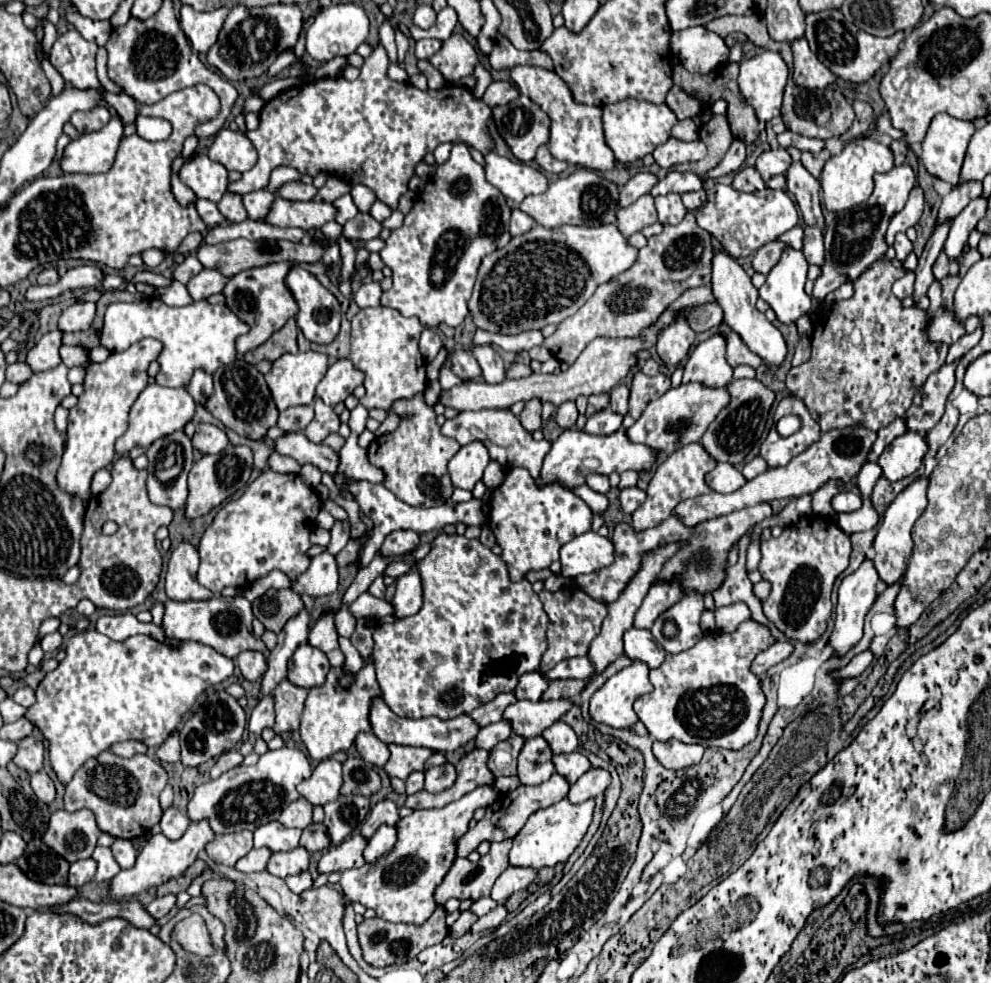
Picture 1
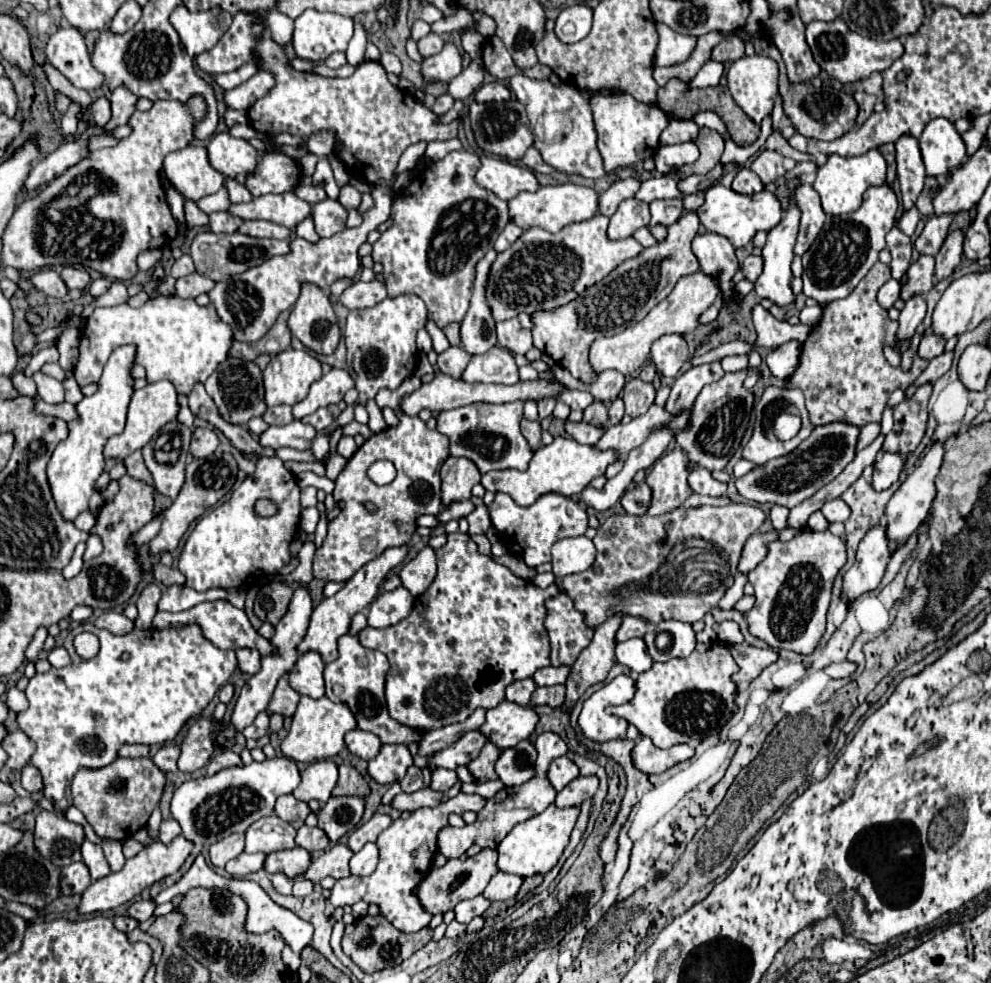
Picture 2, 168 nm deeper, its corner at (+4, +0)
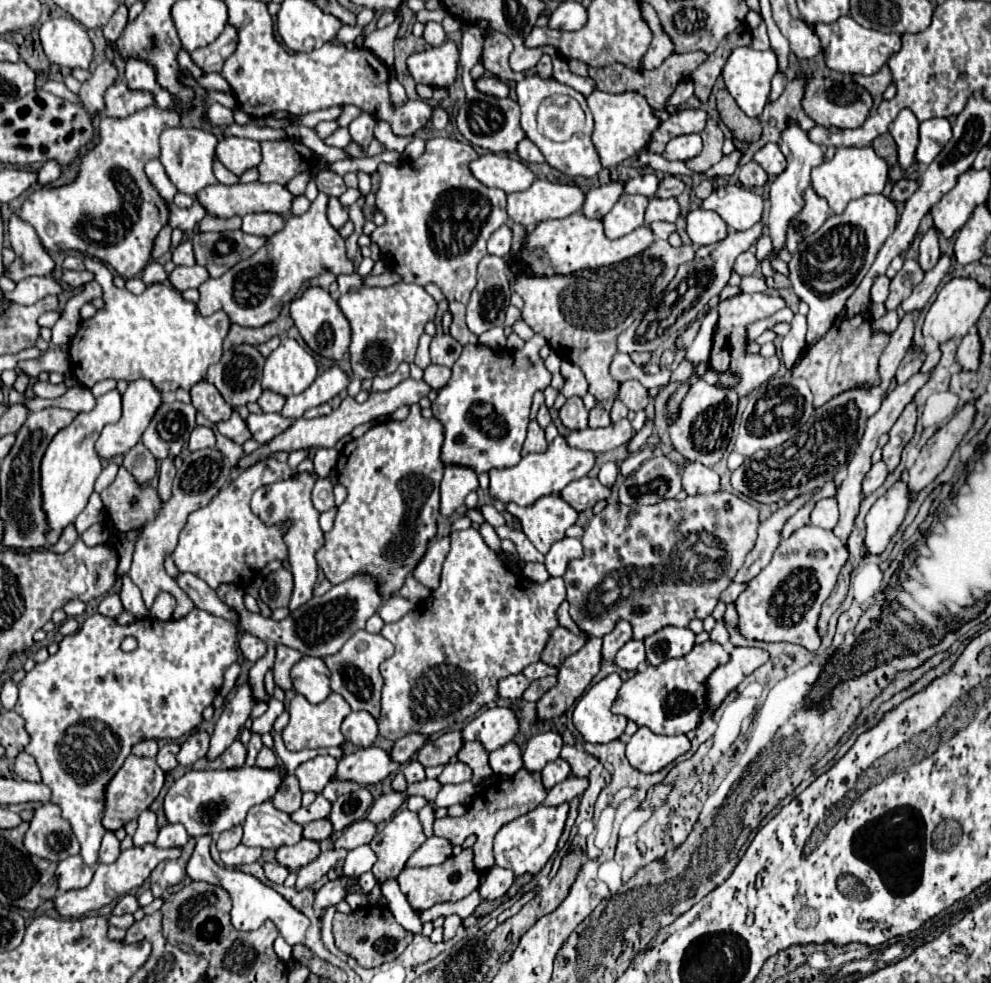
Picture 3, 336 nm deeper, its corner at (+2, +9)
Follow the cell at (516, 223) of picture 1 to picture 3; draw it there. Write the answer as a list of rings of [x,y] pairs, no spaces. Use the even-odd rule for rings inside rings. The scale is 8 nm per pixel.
[[[509,224],[501,226],[497,232],[493,232],[493,236],[487,242],[487,252],[493,256],[505,256],[511,248],[511,228]]]

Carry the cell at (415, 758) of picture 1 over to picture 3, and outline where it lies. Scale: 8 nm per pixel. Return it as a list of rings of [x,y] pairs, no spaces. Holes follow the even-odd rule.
[[[371,746],[371,748],[359,748],[353,754],[345,756],[335,772],[335,780],[351,780],[359,786],[369,786],[383,782],[389,774],[399,770],[401,766],[395,764],[389,758],[389,752]]]

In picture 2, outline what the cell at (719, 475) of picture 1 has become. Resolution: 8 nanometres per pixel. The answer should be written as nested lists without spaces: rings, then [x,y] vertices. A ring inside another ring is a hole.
[[[703,467],[691,471],[691,475],[689,475],[689,485],[691,485],[691,489],[693,489],[695,493],[699,493],[699,495],[721,497],[721,495],[727,493],[727,483],[717,481],[717,479],[711,475],[711,471],[709,471],[709,469],[703,469]]]

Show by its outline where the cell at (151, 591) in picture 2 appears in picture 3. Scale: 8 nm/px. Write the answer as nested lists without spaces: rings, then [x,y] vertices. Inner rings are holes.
[[[207,448],[207,450],[191,452],[191,456],[181,462],[181,466],[177,468],[177,476],[173,480],[171,498],[167,502],[163,502],[159,498],[159,492],[155,486],[151,486],[151,484],[139,486],[135,476],[129,474],[123,466],[119,468],[115,482],[101,492],[101,500],[105,504],[109,524],[117,532],[133,532],[133,530],[137,532],[139,530],[139,536],[135,540],[133,564],[131,564],[129,576],[131,576],[133,584],[141,590],[143,602],[147,608],[151,608],[151,604],[159,592],[171,592],[177,598],[177,610],[175,610],[177,620],[187,616],[195,608],[193,602],[189,600],[189,596],[177,586],[177,582],[171,576],[167,576],[163,562],[165,562],[165,556],[175,550],[177,536],[179,536],[181,528],[185,526],[187,516],[191,512],[195,512],[197,508],[205,506],[221,490],[221,486],[227,480],[229,480],[227,460],[221,456],[219,450]]]

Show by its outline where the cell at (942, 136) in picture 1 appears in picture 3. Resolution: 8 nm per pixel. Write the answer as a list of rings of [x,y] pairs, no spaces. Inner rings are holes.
[[[931,118],[921,122],[915,160],[919,164],[929,166],[949,140],[951,140],[951,124],[947,122],[947,118]]]

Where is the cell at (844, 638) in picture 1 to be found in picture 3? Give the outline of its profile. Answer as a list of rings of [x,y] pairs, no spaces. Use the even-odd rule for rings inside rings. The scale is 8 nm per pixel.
[[[903,480],[895,482],[869,510],[867,514],[867,552],[869,554],[881,554],[897,528],[901,526],[907,508],[911,502],[911,494],[907,490],[907,484]]]

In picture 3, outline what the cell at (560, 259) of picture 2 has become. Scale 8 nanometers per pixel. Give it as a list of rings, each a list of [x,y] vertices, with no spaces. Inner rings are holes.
[[[573,214],[561,220],[545,220],[537,224],[533,230],[527,234],[527,244],[521,252],[521,260],[529,266],[529,272],[545,276],[545,274],[571,274],[575,270],[589,270],[589,268],[599,268],[607,266],[613,262],[621,262],[625,258],[631,258],[635,254],[641,254],[645,248],[653,244],[653,232],[649,226],[641,226],[633,230],[631,234],[609,240],[603,234],[603,224],[601,220],[589,220],[583,214]]]

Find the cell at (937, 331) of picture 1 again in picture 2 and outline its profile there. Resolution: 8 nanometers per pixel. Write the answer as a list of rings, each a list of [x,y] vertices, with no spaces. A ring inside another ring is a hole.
[[[927,333],[927,335],[923,335],[917,353],[919,353],[919,357],[923,357],[923,359],[933,359],[933,357],[937,357],[937,355],[943,353],[945,343],[947,343],[945,337],[939,337],[937,333]]]

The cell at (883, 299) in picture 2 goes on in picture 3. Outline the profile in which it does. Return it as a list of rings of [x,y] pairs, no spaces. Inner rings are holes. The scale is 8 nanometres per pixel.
[[[879,276],[871,288],[871,302],[877,304],[877,302],[885,302],[885,298],[889,296],[889,278],[887,276]]]

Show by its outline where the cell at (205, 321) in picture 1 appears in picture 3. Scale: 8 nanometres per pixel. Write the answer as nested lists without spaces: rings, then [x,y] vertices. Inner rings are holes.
[[[83,258],[85,268],[95,274],[95,280],[103,288],[103,300],[105,308],[99,310],[93,318],[83,320],[77,334],[69,342],[69,358],[71,358],[71,374],[73,378],[91,388],[99,380],[139,380],[145,378],[153,382],[153,386],[161,392],[175,392],[177,388],[191,390],[197,382],[207,378],[207,368],[221,360],[221,350],[223,350],[223,340],[229,332],[229,318],[225,312],[215,312],[213,316],[201,316],[197,312],[197,306],[193,302],[185,302],[181,292],[177,292],[169,284],[151,284],[143,294],[131,294],[127,288],[117,288],[113,284],[113,274],[109,268],[95,260],[95,258]]]

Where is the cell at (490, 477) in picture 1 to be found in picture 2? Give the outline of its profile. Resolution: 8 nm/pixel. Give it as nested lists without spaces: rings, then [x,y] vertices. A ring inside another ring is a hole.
[[[555,437],[551,445],[545,445],[535,451],[535,455],[529,463],[529,469],[525,473],[515,471],[515,469],[491,471],[481,477],[481,485],[493,493],[497,493],[497,491],[509,493],[515,503],[527,507],[527,505],[535,503],[535,499],[539,495],[545,495],[545,493],[561,493],[567,497],[579,495],[589,485],[591,479],[603,475],[605,469],[611,463],[615,463],[617,459],[619,459],[619,455],[613,449],[601,451],[601,449],[595,449],[595,445],[579,445],[571,437]]]

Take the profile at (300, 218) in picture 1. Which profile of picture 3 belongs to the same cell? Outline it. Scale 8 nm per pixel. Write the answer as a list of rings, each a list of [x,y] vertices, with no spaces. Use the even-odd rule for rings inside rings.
[[[237,182],[231,186],[225,184],[213,184],[209,188],[203,188],[195,194],[195,200],[205,208],[207,214],[217,218],[231,218],[231,216],[245,216],[249,212],[275,212],[275,214],[287,214],[291,210],[293,194],[281,186],[281,184],[263,184],[263,182]]]

